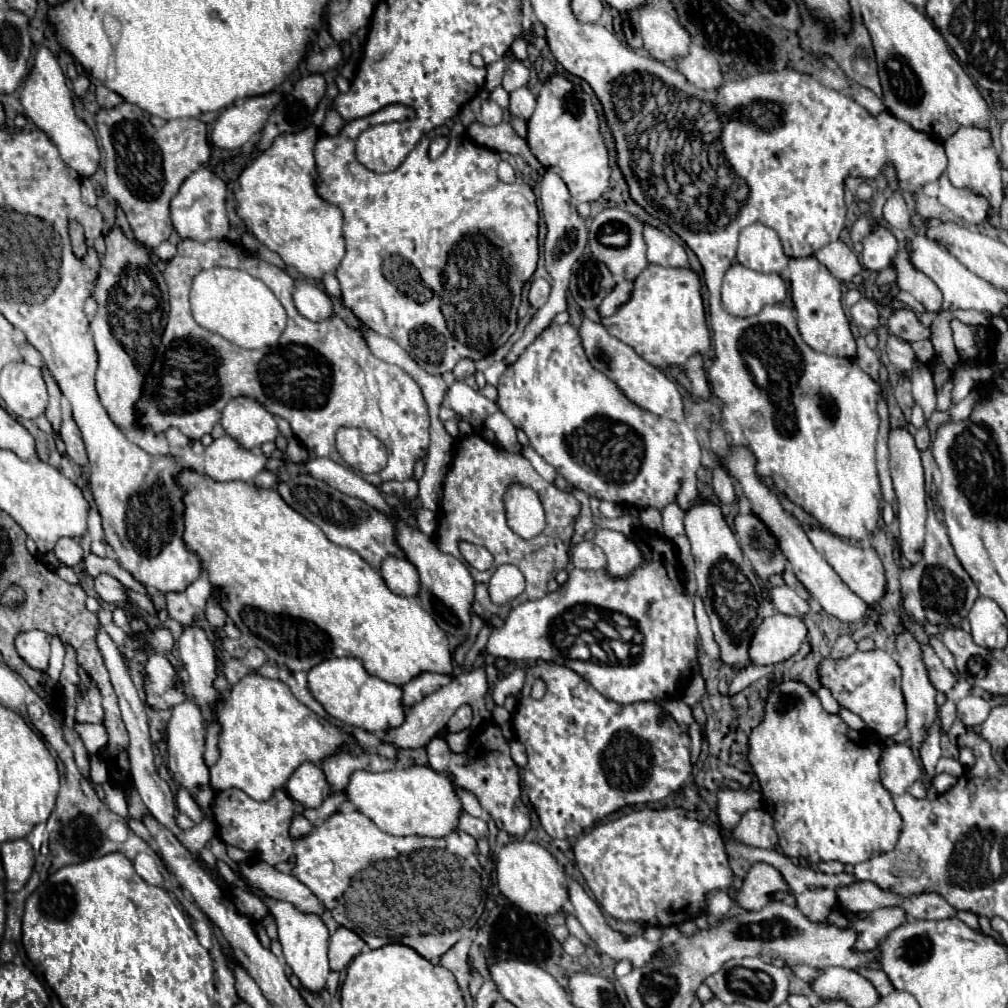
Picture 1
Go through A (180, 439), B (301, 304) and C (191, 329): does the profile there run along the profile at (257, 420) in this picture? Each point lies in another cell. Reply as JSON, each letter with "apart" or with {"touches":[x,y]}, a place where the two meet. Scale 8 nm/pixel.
{"A":"apart","B":"apart","C":{"touches":[252,399]}}

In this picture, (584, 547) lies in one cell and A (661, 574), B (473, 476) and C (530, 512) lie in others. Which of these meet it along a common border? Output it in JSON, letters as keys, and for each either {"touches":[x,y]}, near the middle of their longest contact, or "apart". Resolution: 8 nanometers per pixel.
{"A":{"touches":[586,569]},"B":{"touches":[569,556]},"C":"apart"}

